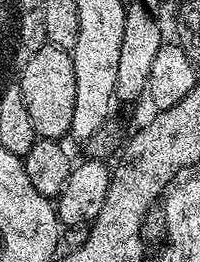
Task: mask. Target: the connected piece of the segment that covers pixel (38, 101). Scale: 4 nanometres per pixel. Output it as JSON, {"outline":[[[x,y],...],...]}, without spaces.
{"outline":[[[50,45],[41,47],[18,74],[17,85],[21,89],[21,97],[25,97],[25,109],[29,109],[36,136],[62,140],[73,125],[73,104],[77,97],[71,52]]]}

